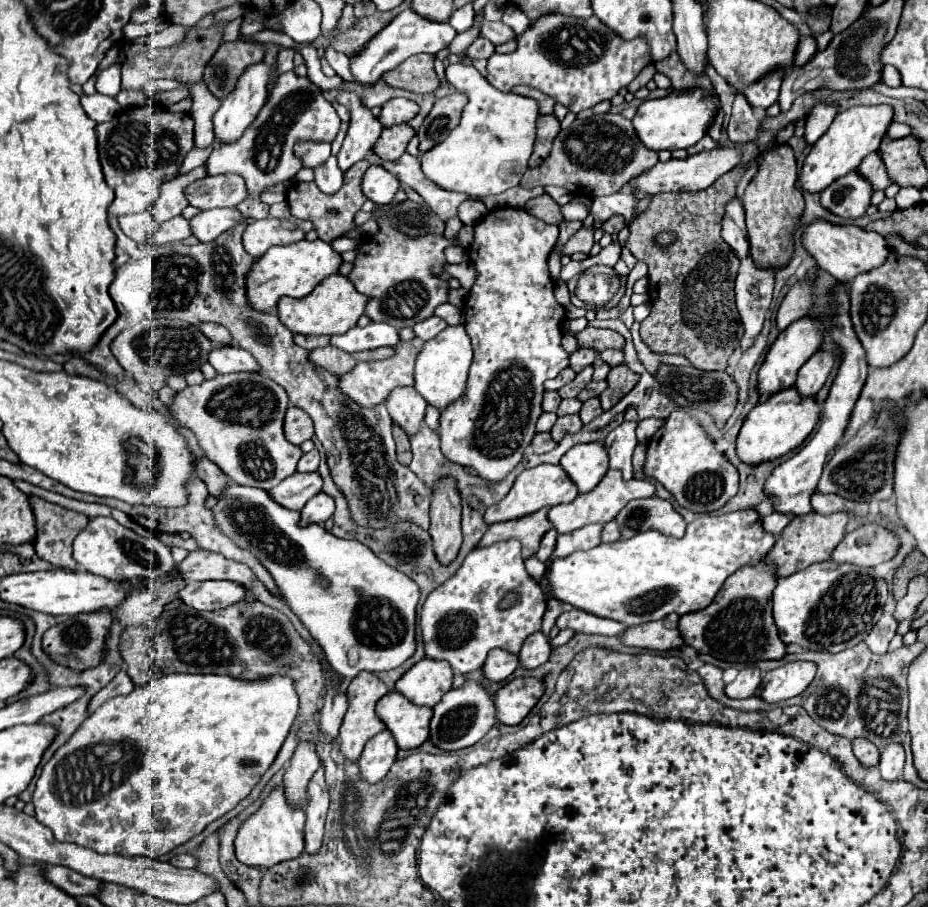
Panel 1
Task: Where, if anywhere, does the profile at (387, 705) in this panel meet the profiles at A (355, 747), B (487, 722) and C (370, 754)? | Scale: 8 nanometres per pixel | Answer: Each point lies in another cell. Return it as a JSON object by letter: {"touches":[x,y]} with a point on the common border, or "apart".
{"A":{"touches":[376,710]},"B":{"touches":[429,722]},"C":{"touches":[393,736]}}

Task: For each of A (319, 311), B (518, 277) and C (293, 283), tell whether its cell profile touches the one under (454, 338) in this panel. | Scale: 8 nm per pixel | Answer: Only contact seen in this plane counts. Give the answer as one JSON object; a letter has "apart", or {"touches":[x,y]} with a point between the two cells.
{"A":"apart","B":{"touches":[468,368]},"C":"apart"}

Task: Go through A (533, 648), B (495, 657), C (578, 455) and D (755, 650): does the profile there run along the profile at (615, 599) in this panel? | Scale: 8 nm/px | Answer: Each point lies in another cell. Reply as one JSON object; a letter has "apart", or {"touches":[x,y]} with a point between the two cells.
{"A":"apart","B":"apart","C":"apart","D":{"touches":[721,587]}}

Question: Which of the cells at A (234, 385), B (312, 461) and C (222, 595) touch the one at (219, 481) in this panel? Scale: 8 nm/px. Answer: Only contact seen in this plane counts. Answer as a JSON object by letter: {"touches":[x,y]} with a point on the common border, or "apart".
{"A":{"touches":[219,467]},"B":"apart","C":"apart"}

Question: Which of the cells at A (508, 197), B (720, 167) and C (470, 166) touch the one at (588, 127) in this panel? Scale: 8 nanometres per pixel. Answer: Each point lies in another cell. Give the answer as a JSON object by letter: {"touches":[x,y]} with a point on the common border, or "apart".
{"A":{"touches":[530,188]},"B":{"touches":[643,172]},"C":{"touches":[522,176]}}

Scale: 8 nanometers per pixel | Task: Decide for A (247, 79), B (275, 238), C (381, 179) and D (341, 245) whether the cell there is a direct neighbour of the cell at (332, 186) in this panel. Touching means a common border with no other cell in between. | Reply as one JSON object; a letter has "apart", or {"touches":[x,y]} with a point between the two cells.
{"A":"apart","B":"apart","C":"apart","D":"apart"}

